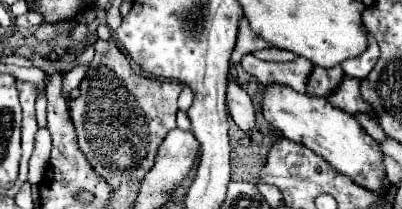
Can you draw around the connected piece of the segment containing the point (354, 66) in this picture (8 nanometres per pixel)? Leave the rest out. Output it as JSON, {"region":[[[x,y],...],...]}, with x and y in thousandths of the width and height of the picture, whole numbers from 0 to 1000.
{"region":[[[915,163],[915,239],[896,268],[896,278],[871,278],[866,297],[851,297],[851,335],[866,373],[886,373],[886,383],[905,383],[920,335],[930,325],[940,268],[945,268],[945,239],[935,220],[935,191],[925,191],[925,163]]]}

